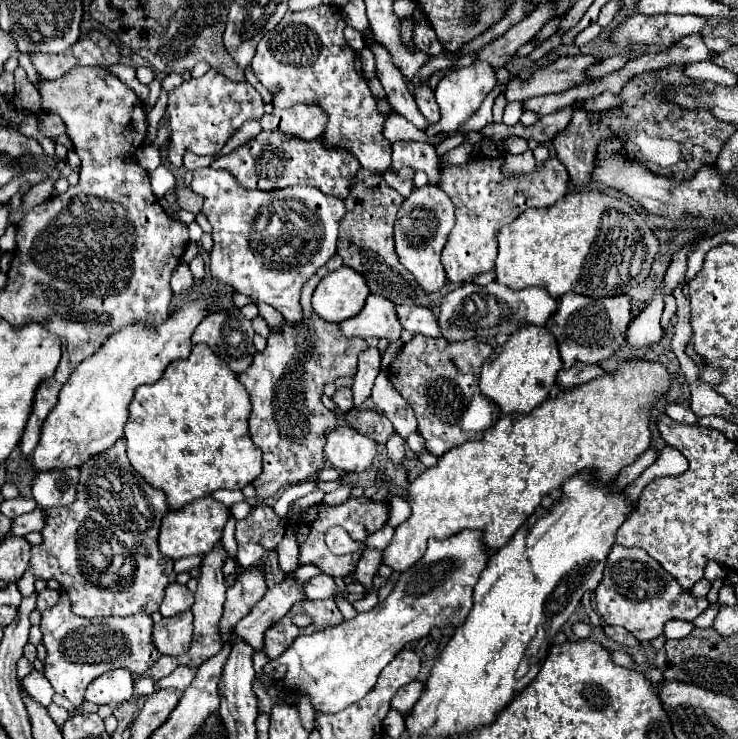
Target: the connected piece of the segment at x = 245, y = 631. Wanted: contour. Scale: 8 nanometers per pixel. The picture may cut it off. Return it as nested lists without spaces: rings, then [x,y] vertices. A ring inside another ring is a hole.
[[[283,580],[281,584],[269,588],[263,596],[261,602],[257,602],[257,606],[249,612],[249,616],[245,616],[233,630],[233,634],[237,634],[237,638],[241,638],[243,642],[247,642],[249,646],[253,646],[253,650],[261,650],[263,648],[263,636],[265,630],[275,624],[277,620],[281,620],[295,602],[305,600],[303,592],[301,592],[301,584],[303,582],[295,582],[295,580]]]

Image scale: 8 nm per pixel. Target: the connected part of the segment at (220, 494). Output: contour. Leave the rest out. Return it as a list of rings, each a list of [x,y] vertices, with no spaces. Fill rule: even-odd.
[[[217,490],[213,492],[213,498],[217,498],[221,504],[225,504],[227,508],[231,508],[237,502],[243,502],[245,496],[239,490]]]

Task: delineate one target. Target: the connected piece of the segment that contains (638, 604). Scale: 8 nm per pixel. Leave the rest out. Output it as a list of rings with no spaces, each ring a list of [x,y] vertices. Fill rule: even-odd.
[[[625,546],[611,548],[603,582],[595,590],[595,600],[597,612],[605,624],[623,626],[637,640],[653,640],[663,634],[667,620],[695,620],[709,606],[707,598],[695,598],[689,590],[683,590],[677,580],[669,576],[645,550]]]

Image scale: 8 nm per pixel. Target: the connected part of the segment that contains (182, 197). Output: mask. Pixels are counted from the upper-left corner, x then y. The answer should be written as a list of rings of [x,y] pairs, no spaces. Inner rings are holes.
[[[175,186],[175,198],[177,198],[177,204],[187,210],[187,212],[193,212],[193,214],[199,214],[201,208],[203,208],[203,196],[195,194],[191,188],[187,186]]]

